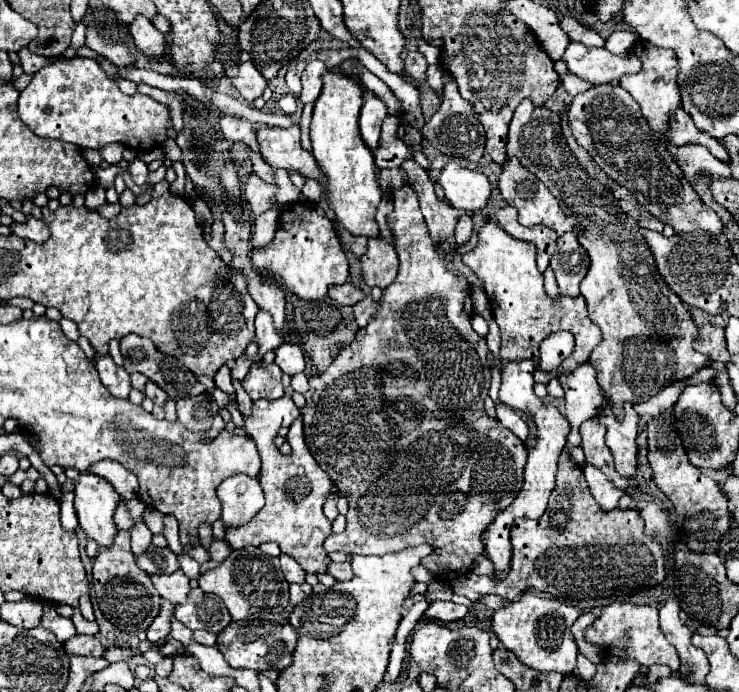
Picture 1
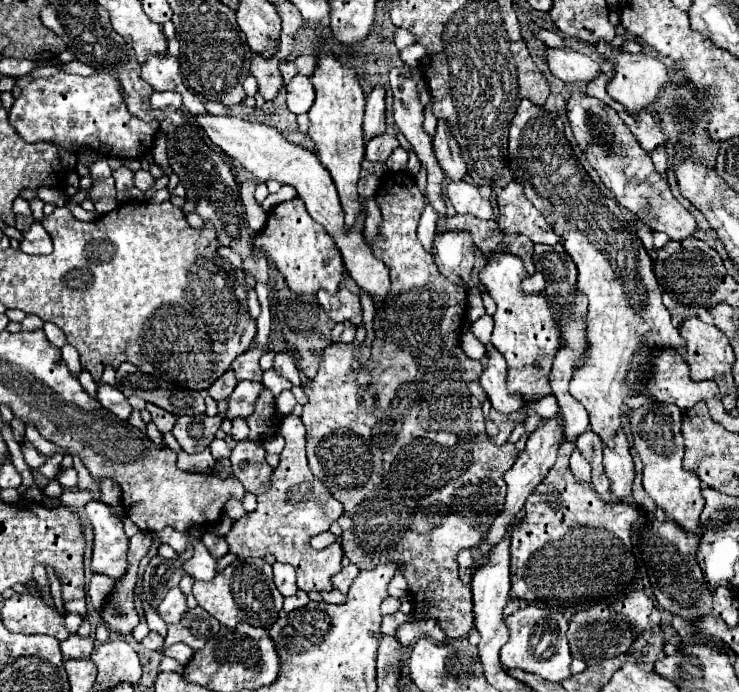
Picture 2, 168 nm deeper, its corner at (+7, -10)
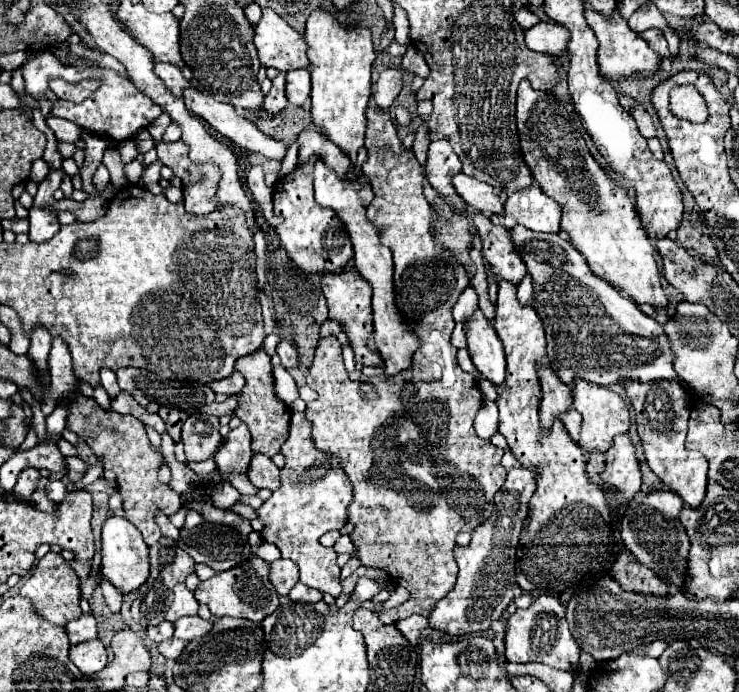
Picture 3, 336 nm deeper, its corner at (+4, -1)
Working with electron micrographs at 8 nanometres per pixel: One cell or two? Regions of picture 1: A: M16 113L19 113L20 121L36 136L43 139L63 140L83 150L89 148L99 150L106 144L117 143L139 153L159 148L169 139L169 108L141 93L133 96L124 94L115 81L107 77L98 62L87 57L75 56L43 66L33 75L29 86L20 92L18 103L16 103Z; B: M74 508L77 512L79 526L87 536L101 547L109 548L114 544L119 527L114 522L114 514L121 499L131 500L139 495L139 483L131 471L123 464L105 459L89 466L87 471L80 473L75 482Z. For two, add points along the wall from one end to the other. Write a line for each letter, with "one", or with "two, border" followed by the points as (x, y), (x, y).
A: one
B: two, border (86, 472), (100, 475), (121, 498)

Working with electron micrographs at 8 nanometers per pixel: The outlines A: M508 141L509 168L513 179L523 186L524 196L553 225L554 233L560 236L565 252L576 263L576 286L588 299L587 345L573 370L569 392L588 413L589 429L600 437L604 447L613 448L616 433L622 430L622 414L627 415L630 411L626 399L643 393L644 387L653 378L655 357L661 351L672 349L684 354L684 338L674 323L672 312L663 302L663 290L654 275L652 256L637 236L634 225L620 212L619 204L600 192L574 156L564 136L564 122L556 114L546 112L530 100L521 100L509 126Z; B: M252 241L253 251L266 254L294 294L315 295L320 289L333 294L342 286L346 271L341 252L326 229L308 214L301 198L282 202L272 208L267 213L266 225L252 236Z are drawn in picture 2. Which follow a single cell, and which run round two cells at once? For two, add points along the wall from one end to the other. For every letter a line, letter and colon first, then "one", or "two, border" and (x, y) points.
A: one
B: one

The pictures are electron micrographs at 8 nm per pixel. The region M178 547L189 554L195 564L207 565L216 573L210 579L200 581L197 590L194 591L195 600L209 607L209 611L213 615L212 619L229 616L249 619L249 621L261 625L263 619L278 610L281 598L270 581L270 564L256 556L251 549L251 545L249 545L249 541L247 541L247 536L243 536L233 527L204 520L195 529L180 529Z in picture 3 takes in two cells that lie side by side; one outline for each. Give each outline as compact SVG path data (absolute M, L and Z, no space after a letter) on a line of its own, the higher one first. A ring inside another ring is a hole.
M206 520L195 529L180 529L178 547L189 554L195 564L207 565L215 573L222 573L222 571L238 567L255 555L247 541L247 536L243 536L242 533L228 525L211 523Z
M254 555L238 567L216 573L210 579L200 581L197 590L194 591L195 600L209 607L212 619L229 616L249 619L261 625L263 619L278 610L281 600L271 584L269 570L270 564Z

